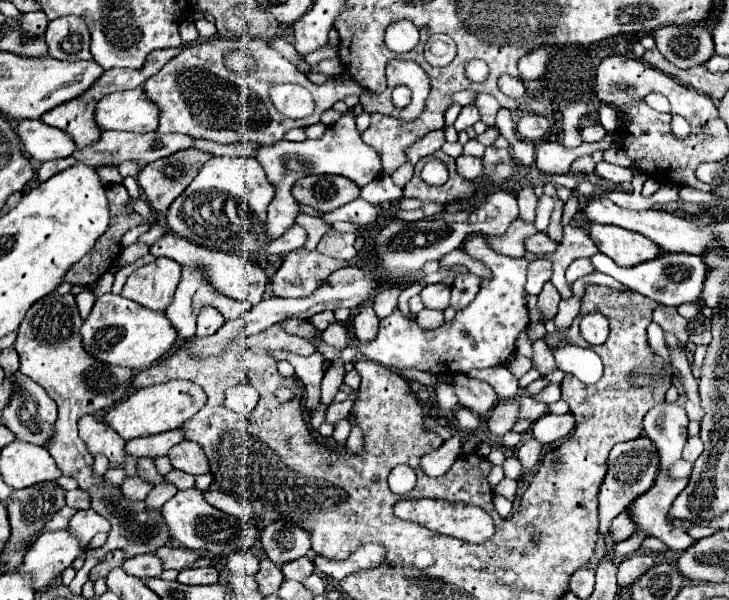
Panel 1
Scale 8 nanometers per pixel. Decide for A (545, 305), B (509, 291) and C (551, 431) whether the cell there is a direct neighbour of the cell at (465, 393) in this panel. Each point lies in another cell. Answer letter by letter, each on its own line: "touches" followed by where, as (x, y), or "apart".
A: apart
B: touches (462, 373)
C: apart

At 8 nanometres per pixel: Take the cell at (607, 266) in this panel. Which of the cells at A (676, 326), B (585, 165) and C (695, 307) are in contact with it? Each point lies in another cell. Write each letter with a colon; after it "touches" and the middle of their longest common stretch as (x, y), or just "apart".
A: touches (667, 305)
B: apart
C: touches (689, 301)

